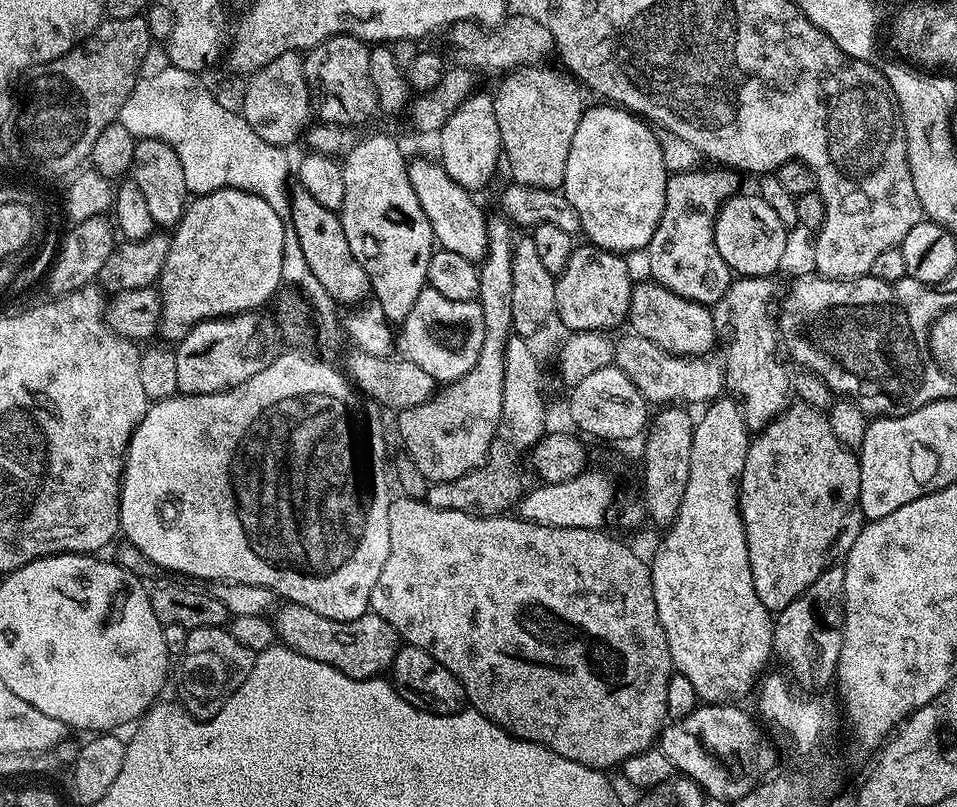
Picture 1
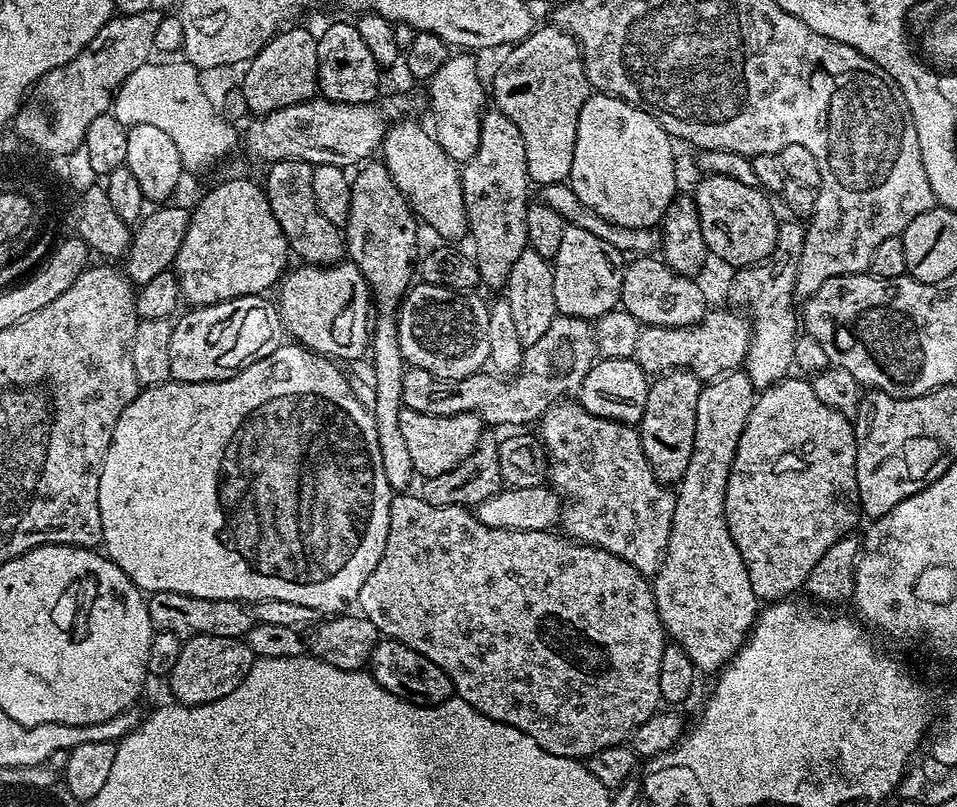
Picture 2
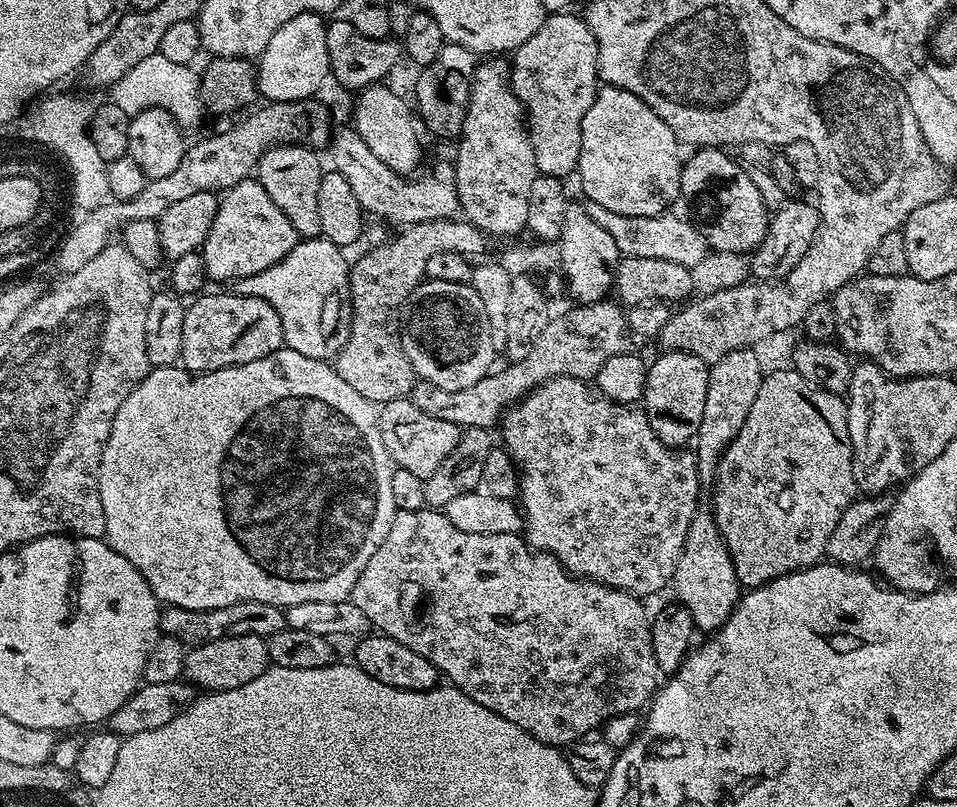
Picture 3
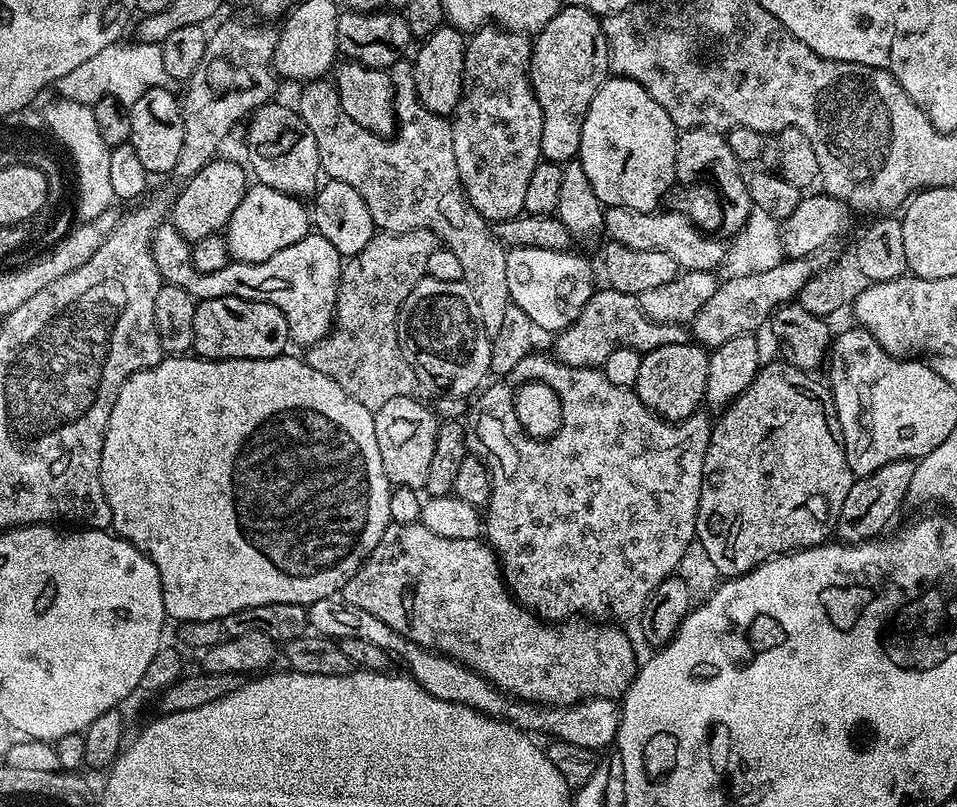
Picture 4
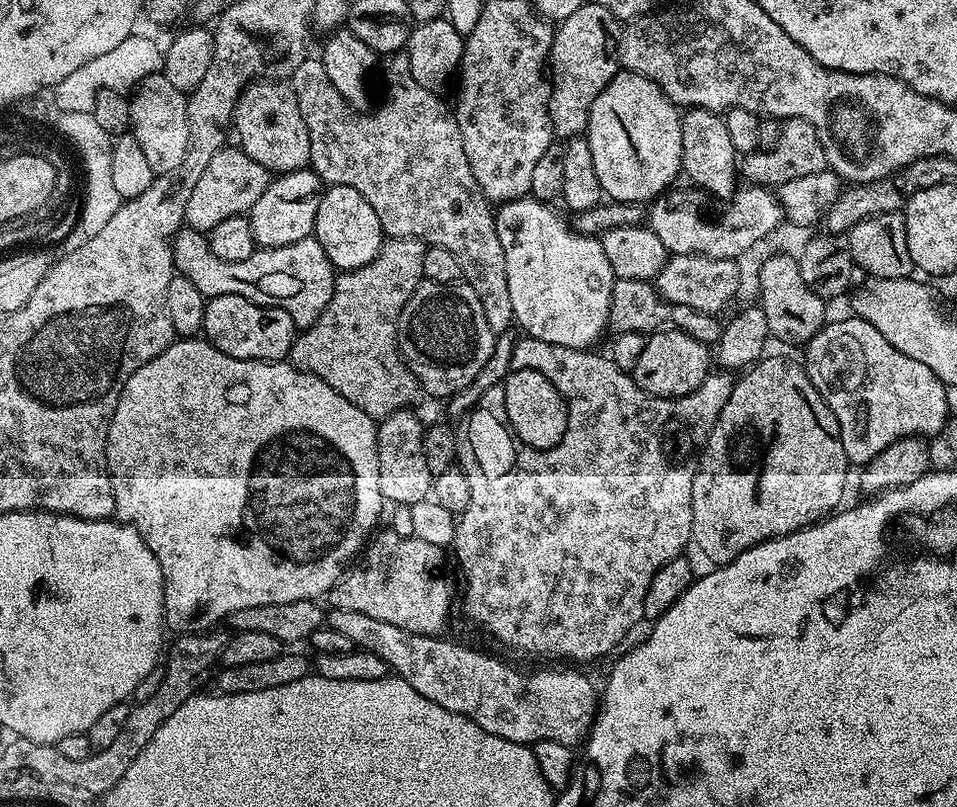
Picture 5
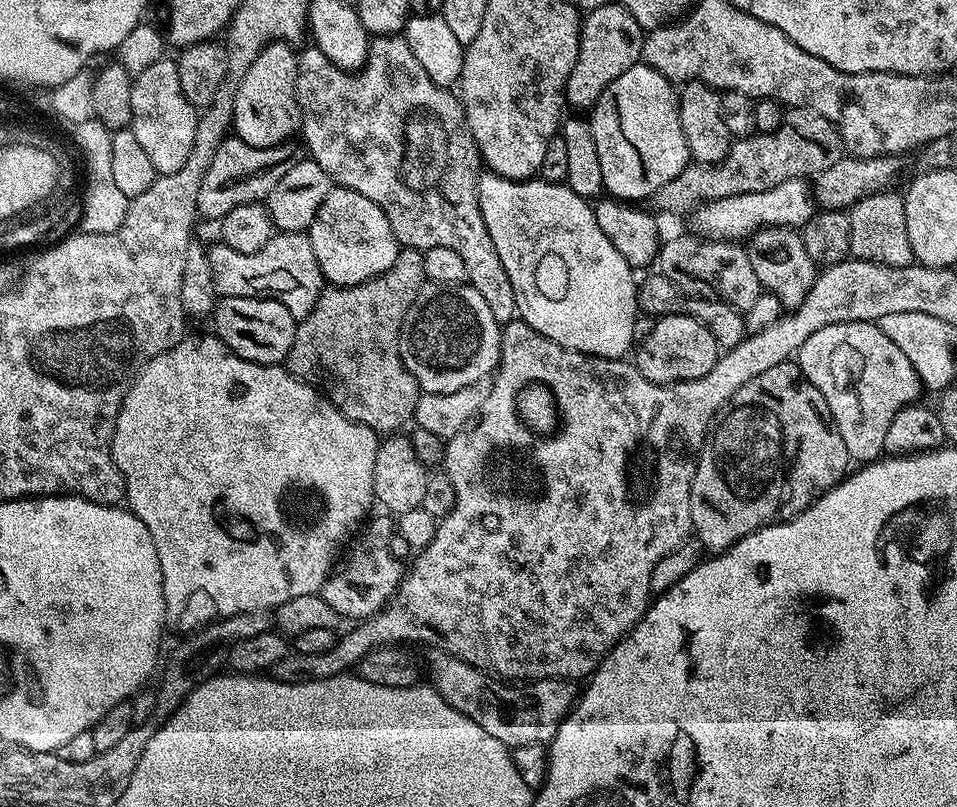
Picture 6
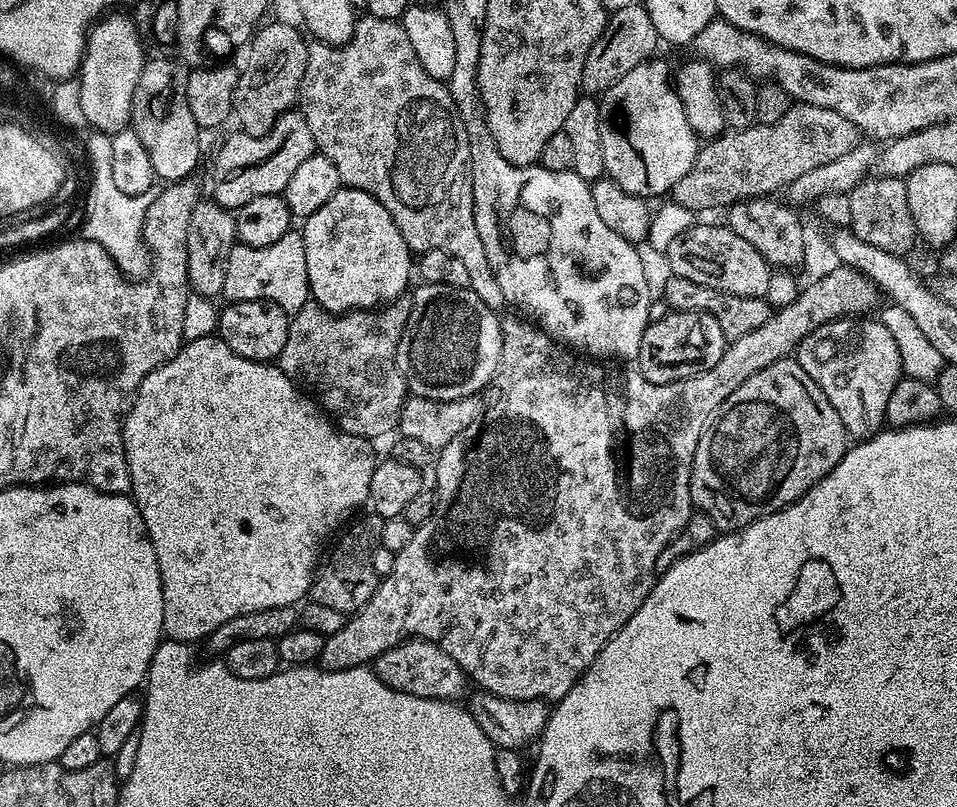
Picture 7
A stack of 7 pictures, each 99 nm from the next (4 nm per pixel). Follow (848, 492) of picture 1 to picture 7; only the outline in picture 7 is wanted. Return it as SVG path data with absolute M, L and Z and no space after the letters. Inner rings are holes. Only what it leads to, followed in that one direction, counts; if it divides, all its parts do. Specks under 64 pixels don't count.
M795 358L779 360L746 378L746 382L726 398L706 443L696 451L692 467L693 505L708 515L721 533L737 532L805 496L842 462L849 447L846 426L820 384L802 370Z

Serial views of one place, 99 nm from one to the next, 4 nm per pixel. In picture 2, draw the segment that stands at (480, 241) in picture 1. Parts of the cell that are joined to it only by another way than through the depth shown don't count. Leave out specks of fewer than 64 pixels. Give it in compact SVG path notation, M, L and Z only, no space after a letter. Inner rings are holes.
M404 120L393 125L384 135L382 162L394 178L398 190L402 190L408 199L408 205L421 221L424 220L441 236L444 242L460 242L469 235L466 202L462 194L460 181L461 169L457 161L452 160L442 150L435 135L424 128L419 128L411 121Z

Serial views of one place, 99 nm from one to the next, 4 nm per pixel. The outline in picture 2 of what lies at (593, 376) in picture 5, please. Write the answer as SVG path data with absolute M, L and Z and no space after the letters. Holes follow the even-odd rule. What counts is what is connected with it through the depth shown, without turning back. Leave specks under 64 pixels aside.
M561 402L541 416L538 421L538 429L540 428L539 443L542 445L543 451L552 459L552 481L551 487L559 492L565 501L572 500L572 505L565 507L562 512L562 529L565 537L571 538L575 543L588 544L592 548L601 548L610 554L614 554L618 558L622 558L626 562L630 562L630 566L634 566L634 570L638 570L643 576L651 577L660 571L660 562L664 558L664 552L668 548L668 539L670 538L670 530L674 522L674 506L676 505L676 492L667 484L660 483L660 479L654 474L654 470L650 470L650 462L646 462L646 454L642 450L642 442L640 441L640 433L631 424L619 424L613 420L606 418L598 418L594 414L590 414L579 402Z

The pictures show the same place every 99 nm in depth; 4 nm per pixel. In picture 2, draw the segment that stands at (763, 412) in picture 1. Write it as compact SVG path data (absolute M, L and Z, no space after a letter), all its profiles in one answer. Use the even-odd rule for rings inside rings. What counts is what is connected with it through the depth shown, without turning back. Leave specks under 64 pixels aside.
M800 222L780 224L776 248L760 264L749 268L737 268L730 283L727 303L732 306L745 304L746 315L752 325L752 341L748 347L748 357L743 367L748 373L753 388L763 390L789 375L793 371L795 346L798 337L798 308L792 305L797 299L796 275L798 262L804 249L805 225Z

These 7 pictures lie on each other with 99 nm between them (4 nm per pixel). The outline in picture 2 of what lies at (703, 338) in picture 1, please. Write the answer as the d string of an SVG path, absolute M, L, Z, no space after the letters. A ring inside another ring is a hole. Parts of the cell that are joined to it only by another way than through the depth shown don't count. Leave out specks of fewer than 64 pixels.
M636 258L625 267L620 302L623 311L634 314L641 326L650 328L692 328L710 311L697 281L678 274L660 258Z

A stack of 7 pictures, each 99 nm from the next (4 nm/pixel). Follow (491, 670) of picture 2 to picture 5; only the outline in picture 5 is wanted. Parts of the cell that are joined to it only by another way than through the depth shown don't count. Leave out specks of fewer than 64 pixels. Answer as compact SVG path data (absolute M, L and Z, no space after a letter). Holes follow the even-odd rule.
M385 530L380 537L378 536L363 549L359 559L337 580L326 597L327 603L330 602L332 608L354 610L358 614L378 618L378 622L390 622L390 626L402 626L402 630L414 634L441 635L445 631L443 628L448 624L448 615L452 612L452 584L446 577L440 576L445 549L424 542L416 536L399 537L391 530Z

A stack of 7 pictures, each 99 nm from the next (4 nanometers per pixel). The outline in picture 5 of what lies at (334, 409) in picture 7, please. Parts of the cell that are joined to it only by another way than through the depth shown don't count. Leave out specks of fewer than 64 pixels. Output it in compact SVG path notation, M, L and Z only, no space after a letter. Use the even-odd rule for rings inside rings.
M413 236L388 238L378 250L376 257L366 262L366 266L349 272L340 272L336 277L330 302L326 310L322 310L318 322L303 329L292 343L290 353L292 367L322 378L322 382L338 390L338 394L342 394L346 402L354 402L358 410L373 418L383 418L412 406L416 400L416 392L418 393L416 376L408 369L403 356L400 355L396 335L406 302L424 280L422 258L425 247L423 240L416 240Z

